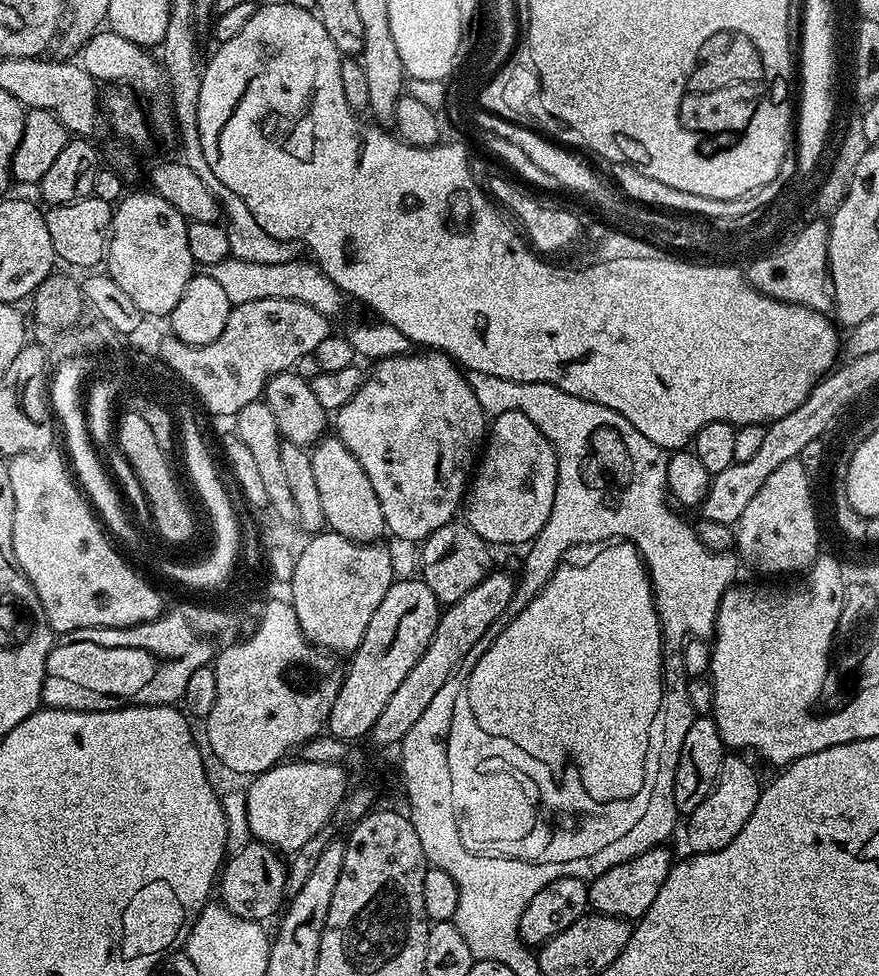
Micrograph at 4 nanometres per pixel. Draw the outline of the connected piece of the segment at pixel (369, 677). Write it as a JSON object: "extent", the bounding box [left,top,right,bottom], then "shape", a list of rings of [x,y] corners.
{"extent":[327,578,441,742],"shape":[[[423,578],[397,579],[390,590],[386,590],[386,598],[375,601],[370,626],[366,626],[362,642],[351,653],[352,665],[347,665],[338,698],[334,698],[334,706],[330,706],[327,735],[356,742],[371,733],[374,722],[378,722],[378,714],[386,710],[386,702],[390,702],[394,690],[398,690],[406,674],[414,670],[414,662],[426,654],[426,646],[430,646],[430,638],[434,638],[441,611],[440,601]]]}

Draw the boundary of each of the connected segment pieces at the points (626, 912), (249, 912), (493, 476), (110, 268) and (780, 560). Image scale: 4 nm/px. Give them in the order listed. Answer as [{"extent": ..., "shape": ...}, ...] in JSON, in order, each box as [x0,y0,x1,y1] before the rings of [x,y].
[{"extent":[588,846,674,922],"shape":[[[652,846],[647,852],[637,852],[634,858],[621,864],[609,863],[606,872],[588,885],[591,911],[629,922],[635,922],[644,916],[654,903],[654,898],[658,898],[658,890],[662,890],[662,882],[666,882],[674,863],[674,856],[660,847]]]},{"extent":[219,842,288,922],"shape":[[[249,842],[247,846],[233,851],[227,857],[219,873],[219,903],[230,909],[238,918],[268,922],[272,915],[275,917],[285,907],[287,877],[288,865],[281,853],[269,844]]]},{"extent":[466,412,557,546],"shape":[[[521,412],[498,414],[487,429],[482,459],[466,489],[466,522],[490,546],[527,546],[550,518],[557,478],[556,452],[538,426]]]},{"extent":[106,190,194,317],"shape":[[[151,190],[125,195],[112,213],[112,231],[108,237],[106,272],[138,306],[145,317],[171,317],[174,306],[192,281],[194,265],[186,242],[189,221],[170,202]]]},{"extent":[734,459,822,576],"shape":[[[798,459],[782,462],[782,466],[778,466],[770,478],[766,478],[758,494],[754,494],[746,510],[742,510],[742,518],[734,528],[735,551],[743,563],[745,560],[750,567],[768,576],[784,576],[787,572],[807,573],[822,552],[811,482],[810,475]]]}]

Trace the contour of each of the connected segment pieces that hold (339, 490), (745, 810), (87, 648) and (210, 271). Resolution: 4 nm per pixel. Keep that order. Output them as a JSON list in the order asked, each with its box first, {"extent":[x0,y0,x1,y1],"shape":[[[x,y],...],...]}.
[{"extent":[310,435,385,544],"shape":[[[325,435],[311,449],[310,455],[325,525],[333,532],[357,540],[359,544],[372,544],[380,535],[385,535],[384,515],[378,502],[378,494],[374,494],[374,486],[370,486],[370,478],[366,478],[362,462],[358,462],[358,458],[350,454],[339,436]]]},{"extent":[687,754,762,853],"shape":[[[728,754],[725,755],[722,766],[720,767],[720,777],[716,780],[716,785],[712,787],[712,793],[702,802],[702,806],[698,806],[693,812],[687,813],[688,820],[688,844],[693,853],[713,852],[714,850],[722,850],[726,846],[730,846],[730,842],[734,842],[734,838],[738,838],[738,834],[742,830],[742,826],[746,826],[750,814],[754,814],[754,806],[758,806],[758,798],[762,791],[762,780],[756,777],[756,772],[743,760],[743,755]]]},{"extent":[46,634,160,698],"shape":[[[77,634],[65,640],[68,640],[65,644],[53,643],[46,658],[48,675],[70,679],[78,685],[89,687],[90,690],[98,690],[98,694],[103,696],[135,698],[154,679],[156,665],[160,664],[158,656],[149,650],[142,650],[141,647],[123,647],[110,640],[97,644],[94,638]]]},{"extent":[206,257,347,318],"shape":[[[229,257],[220,263],[207,265],[206,274],[217,282],[232,305],[260,301],[262,298],[286,298],[310,304],[323,316],[335,318],[343,312],[347,297],[315,261],[306,258],[280,264],[260,264]]]}]

